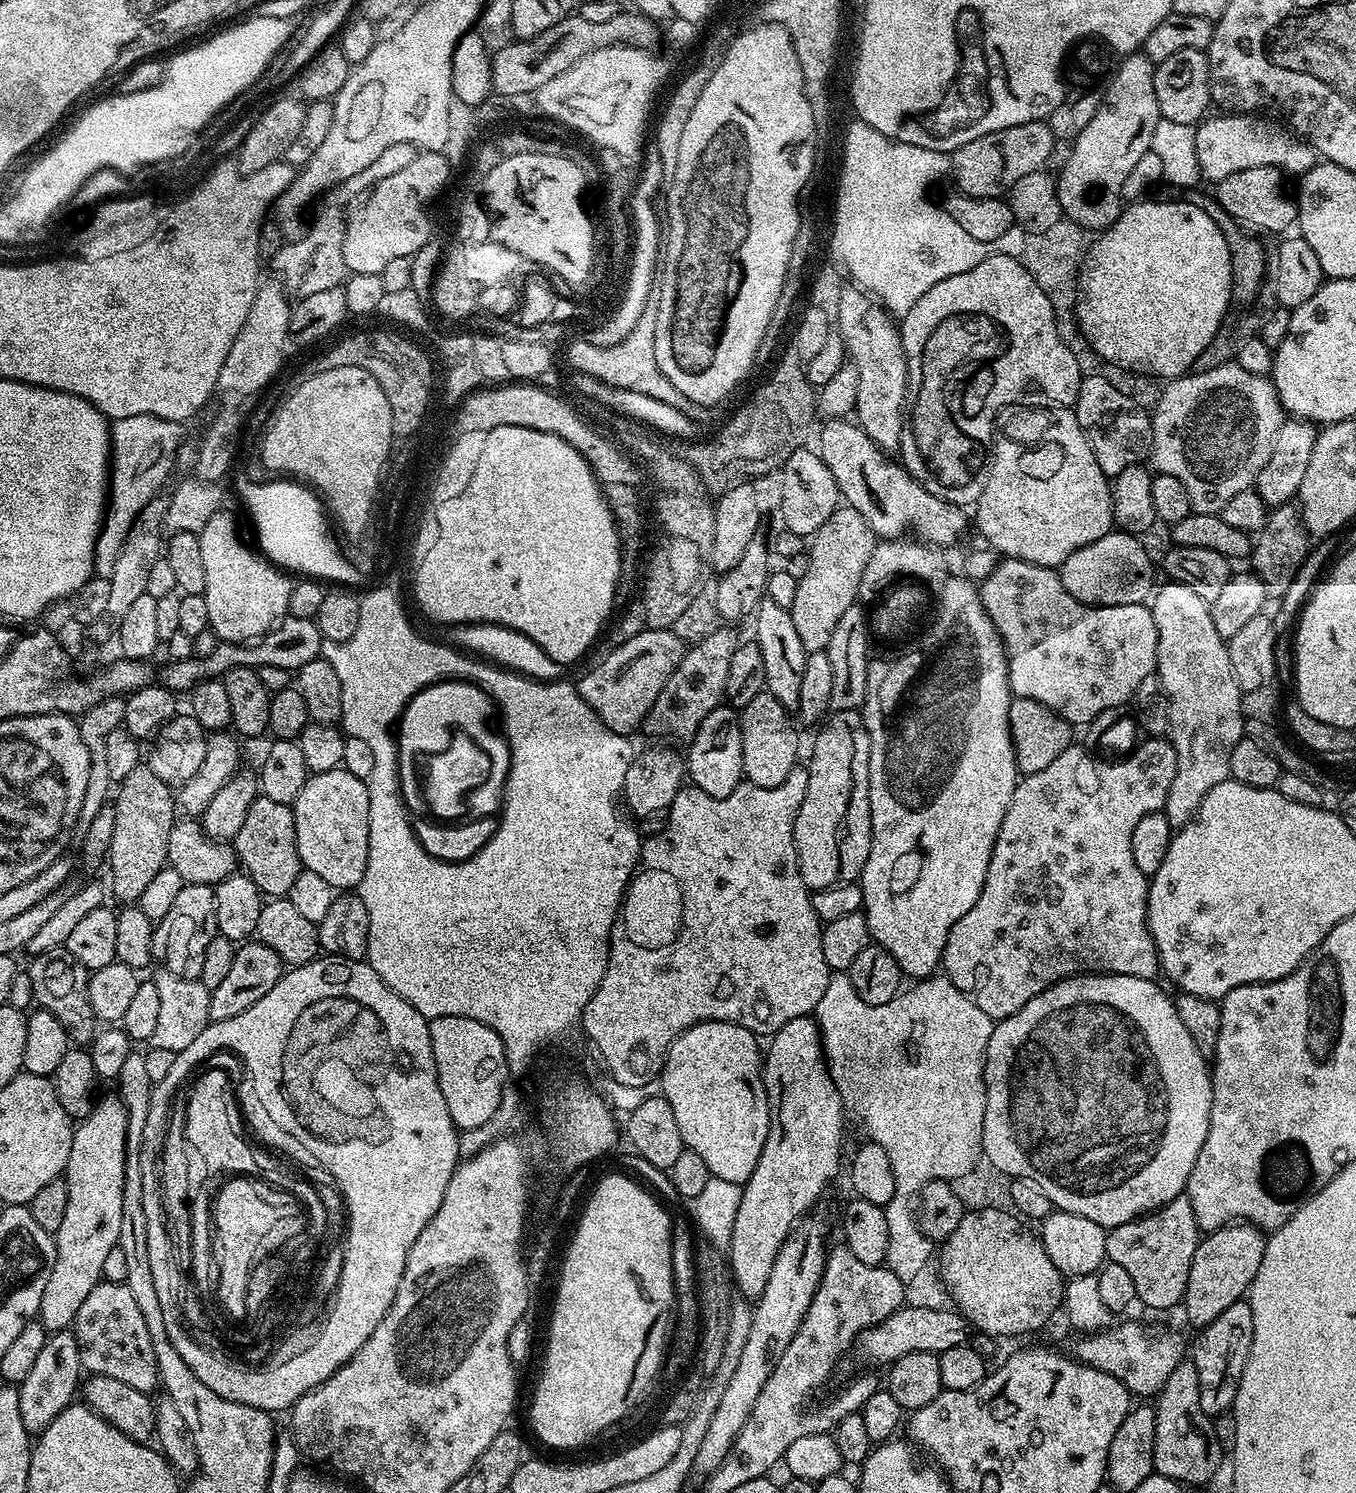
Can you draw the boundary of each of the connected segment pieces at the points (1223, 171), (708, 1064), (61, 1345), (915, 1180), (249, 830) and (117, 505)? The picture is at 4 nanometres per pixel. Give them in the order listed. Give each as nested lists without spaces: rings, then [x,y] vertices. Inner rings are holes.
[[[1260,114],[1216,115],[1220,116],[1209,115],[1196,128],[1198,166],[1205,181],[1215,182],[1238,174],[1238,170],[1254,170],[1254,166],[1279,168],[1285,174],[1303,174],[1318,163],[1318,154],[1313,148],[1283,123],[1275,124],[1272,118]]]
[[[725,1020],[695,1024],[668,1047],[668,1057],[664,1059],[664,1069],[658,1077],[659,1091],[674,1110],[685,1149],[698,1154],[712,1175],[722,1178],[722,1182],[741,1186],[748,1181],[750,1174],[754,1174],[768,1133],[768,1095],[764,1089],[762,1048],[756,1043],[757,1037],[750,1030]]]
[[[71,1330],[53,1332],[42,1346],[30,1374],[18,1385],[20,1390],[20,1409],[22,1422],[26,1422],[26,1430],[39,1434],[66,1410],[69,1404],[77,1399],[78,1389],[82,1384],[82,1365],[80,1362],[80,1347],[76,1334]]]
[[[833,972],[830,982],[826,986],[826,994],[822,994],[822,1002],[818,1002],[814,1019],[820,1025],[820,1041],[824,1043],[824,1058],[828,1062],[828,1073],[834,1078],[834,1086],[838,1086],[838,1094],[844,1100],[845,1109],[868,1131],[867,1139],[873,1144],[882,1146],[882,1150],[886,1150],[886,1155],[890,1157],[890,1166],[894,1169],[894,1186],[896,1187],[896,1195],[902,1201],[919,1197],[919,1194],[927,1184],[932,1180],[954,1181],[964,1174],[967,1174],[975,1167],[984,1154],[984,1143],[982,1142],[982,1130],[984,1129],[984,1119],[986,1118],[986,1086],[984,1085],[984,1063],[986,1062],[986,1046],[990,1042],[990,1034],[992,1033],[994,1022],[986,1014],[982,1014],[982,1010],[978,1010],[978,1006],[974,1006],[974,1002],[966,994],[962,994],[962,990],[958,990],[958,986],[954,986],[954,982],[950,982],[947,975],[933,974],[927,980],[917,980],[911,985],[913,988],[905,987],[900,995],[895,996],[890,1002],[886,1002],[882,1006],[870,1006],[866,1002],[862,1002],[862,998],[858,998],[858,994],[854,990],[854,986],[850,982],[847,972]]]
[[[257,795],[242,821],[242,830],[238,830],[234,847],[239,867],[260,887],[265,897],[287,897],[290,886],[294,886],[294,878],[302,871],[292,805]]]
[[[134,414],[134,418],[113,420],[110,424],[112,433],[112,455],[110,457],[110,510],[105,511],[104,524],[100,527],[96,543],[95,575],[107,580],[114,574],[114,565],[118,562],[118,550],[122,550],[122,542],[132,530],[132,524],[140,517],[141,510],[154,497],[161,495],[164,483],[176,464],[176,455],[180,452],[180,443],[184,440],[181,421],[158,418],[150,414]]]

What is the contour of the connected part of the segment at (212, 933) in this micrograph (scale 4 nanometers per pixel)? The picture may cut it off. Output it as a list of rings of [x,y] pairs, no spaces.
[[[185,884],[178,893],[178,899],[170,905],[166,918],[155,921],[152,929],[152,959],[161,969],[178,978],[187,980],[201,979],[205,974],[204,963],[208,960],[208,947],[212,939],[217,939],[216,930],[216,893],[211,884]]]

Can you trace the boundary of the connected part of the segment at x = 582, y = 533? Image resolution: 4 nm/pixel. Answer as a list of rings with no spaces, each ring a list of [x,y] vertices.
[[[517,426],[488,436],[488,448],[484,448],[484,460],[480,460],[480,468],[476,468],[476,480],[472,480],[472,488],[468,488],[468,492],[464,492],[460,500],[452,500],[452,504],[444,508],[444,516],[440,516],[440,528],[444,528],[444,532],[440,532],[440,544],[436,544],[436,548],[432,548],[432,556],[424,560],[424,568],[420,568],[420,588],[414,593],[414,599],[420,603],[421,610],[425,612],[423,615],[429,621],[440,626],[500,624],[533,639],[550,658],[563,666],[582,659],[587,654],[588,647],[595,642],[596,635],[599,637],[605,631],[609,623],[608,615],[612,612],[612,603],[616,600],[616,583],[620,580],[620,571],[622,572],[616,520],[591,466],[578,450],[574,450],[574,446],[570,446],[562,438],[542,430],[526,430]]]

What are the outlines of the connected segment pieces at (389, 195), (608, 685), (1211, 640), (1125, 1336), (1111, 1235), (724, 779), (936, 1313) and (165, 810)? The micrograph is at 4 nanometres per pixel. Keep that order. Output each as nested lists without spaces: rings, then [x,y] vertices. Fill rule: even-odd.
[[[421,151],[410,166],[382,178],[348,209],[346,242],[342,254],[352,274],[380,274],[393,258],[415,257],[428,240],[428,216],[424,207],[439,194],[448,180],[448,160],[444,152]]]
[[[672,630],[638,633],[620,647],[611,649],[607,653],[609,656],[601,664],[594,665],[577,682],[577,692],[599,714],[600,721],[610,730],[631,737],[632,731],[643,725],[654,702],[658,702],[662,686],[666,686],[670,674],[676,669],[676,663],[685,651],[685,641]]]
[[[1164,582],[1155,589],[1150,600],[1154,614],[1154,626],[1158,626],[1158,658],[1156,659],[1155,675],[1159,676],[1164,693],[1168,699],[1170,710],[1170,739],[1176,757],[1178,770],[1174,774],[1174,783],[1170,786],[1170,794],[1166,794],[1163,814],[1174,830],[1187,826],[1196,817],[1196,811],[1202,806],[1206,794],[1214,790],[1222,781],[1230,776],[1230,754],[1234,754],[1234,746],[1245,739],[1245,714],[1242,707],[1242,693],[1234,666],[1230,662],[1228,645],[1214,627],[1214,618],[1210,611],[1209,601],[1198,598],[1194,590],[1185,584]]]
[[[1120,1324],[1109,1326],[1103,1331],[1084,1334],[1076,1345],[1070,1349],[1075,1359],[1101,1368],[1106,1374],[1118,1378],[1128,1387],[1133,1397],[1155,1397],[1166,1386],[1166,1378],[1170,1378],[1174,1366],[1185,1359],[1184,1340],[1172,1332],[1147,1332],[1140,1324]]]
[[[1187,1194],[1174,1198],[1154,1212],[1136,1217],[1111,1229],[1106,1238],[1106,1257],[1122,1266],[1134,1281],[1136,1299],[1148,1308],[1172,1308],[1181,1303],[1190,1276],[1190,1264],[1202,1231],[1195,1220],[1194,1208]]]
[[[731,706],[710,710],[702,718],[702,726],[693,734],[686,751],[686,776],[698,790],[710,794],[710,798],[726,798],[744,780],[742,766],[742,730],[740,713]]]
[[[909,1306],[899,1308],[890,1318],[873,1328],[867,1328],[860,1334],[854,1345],[857,1352],[868,1364],[887,1366],[892,1361],[902,1358],[902,1354],[915,1352],[941,1353],[950,1350],[950,1346],[958,1346],[969,1339],[970,1325],[959,1311],[952,1308],[942,1310],[916,1309]]]
[[[149,766],[130,770],[125,780],[119,781],[114,792],[114,834],[108,843],[106,861],[112,875],[110,892],[124,906],[137,903],[146,886],[168,863],[170,830],[178,818],[173,789],[162,781]]]

